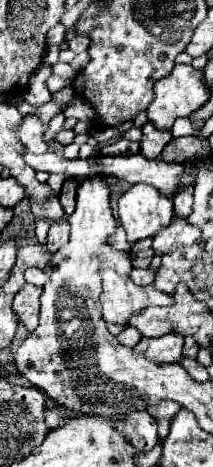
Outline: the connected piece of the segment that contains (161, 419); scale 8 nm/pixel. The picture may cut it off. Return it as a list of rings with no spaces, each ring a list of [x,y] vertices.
[[[162,400],[160,404],[148,408],[148,412],[150,412],[150,414],[156,418],[156,422],[158,422],[158,440],[166,438],[166,434],[170,432],[170,422],[172,422],[172,418],[178,414],[178,410],[180,410],[178,402],[170,402],[170,400]]]

